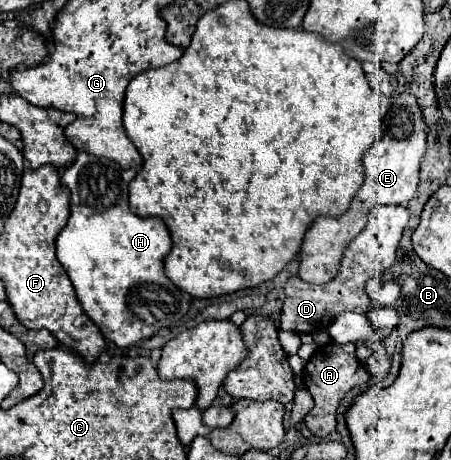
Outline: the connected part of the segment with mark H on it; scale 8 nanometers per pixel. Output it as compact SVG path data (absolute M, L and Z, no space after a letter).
M83 151L77 153L75 161L61 175L61 183L71 191L71 217L57 237L57 259L75 287L83 311L117 347L131 347L141 339L153 337L159 329L177 323L189 309L189 297L163 271L163 261L173 247L165 223L157 217L143 219L129 211L127 187L133 177L133 169L125 171L107 157L95 157Z

